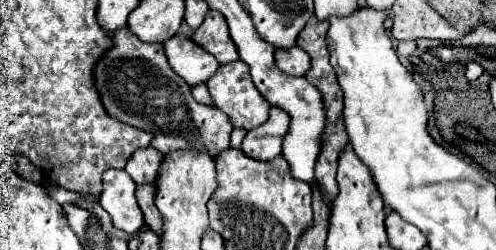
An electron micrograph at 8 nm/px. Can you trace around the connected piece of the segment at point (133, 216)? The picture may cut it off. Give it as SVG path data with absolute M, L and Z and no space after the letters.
M105 170L103 174L103 194L99 196L101 206L111 216L117 230L127 234L137 234L143 226L143 214L135 198L137 184L125 170Z

